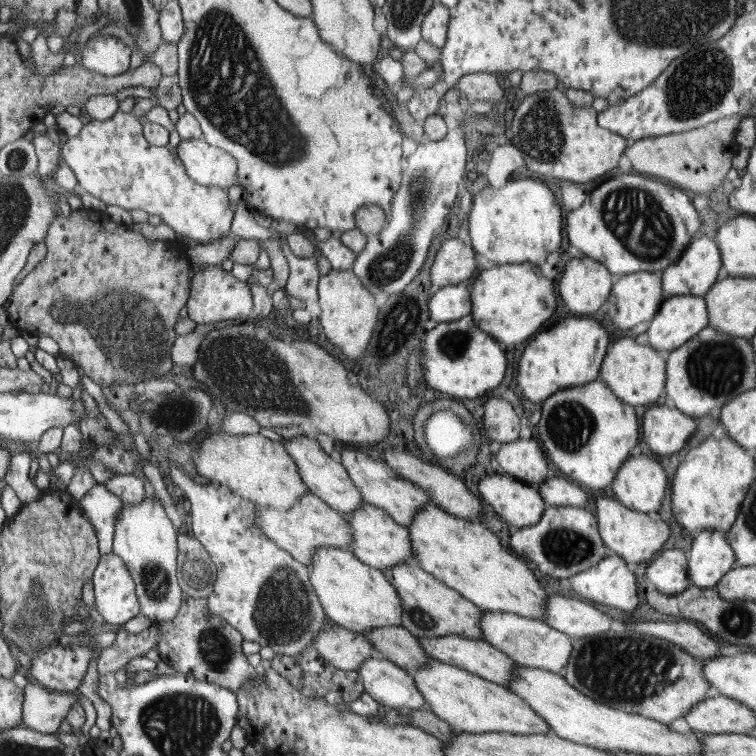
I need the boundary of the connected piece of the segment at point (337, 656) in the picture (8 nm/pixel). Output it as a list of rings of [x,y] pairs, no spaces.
[[[337,623],[324,627],[312,646],[324,662],[328,661],[343,671],[357,671],[368,657],[378,657],[364,634],[348,630]]]

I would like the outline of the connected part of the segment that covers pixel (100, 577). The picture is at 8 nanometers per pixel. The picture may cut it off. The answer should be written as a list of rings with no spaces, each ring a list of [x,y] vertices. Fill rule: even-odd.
[[[114,553],[103,555],[91,582],[94,608],[106,623],[124,625],[141,613],[134,578],[122,557]]]

